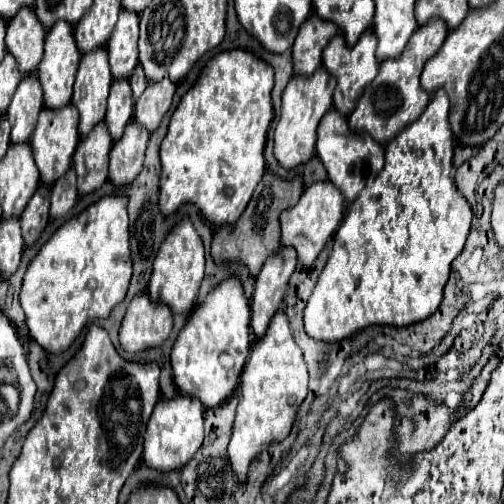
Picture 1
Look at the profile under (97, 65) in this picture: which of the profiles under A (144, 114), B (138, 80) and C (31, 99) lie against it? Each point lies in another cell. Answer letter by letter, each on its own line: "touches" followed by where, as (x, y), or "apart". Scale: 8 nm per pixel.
A: apart
B: apart
C: apart

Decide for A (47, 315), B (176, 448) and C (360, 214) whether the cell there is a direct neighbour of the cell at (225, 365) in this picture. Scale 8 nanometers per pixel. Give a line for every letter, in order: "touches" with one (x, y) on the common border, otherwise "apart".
A: apart
B: touches (194, 397)
C: apart

